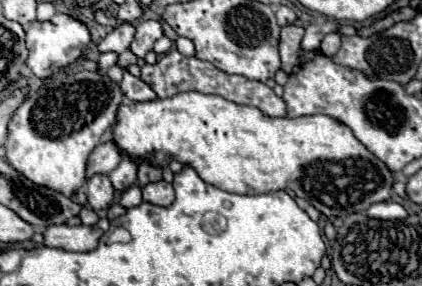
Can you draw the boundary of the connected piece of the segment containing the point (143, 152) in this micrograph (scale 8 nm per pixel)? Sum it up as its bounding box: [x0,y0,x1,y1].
[111,91,393,219]

